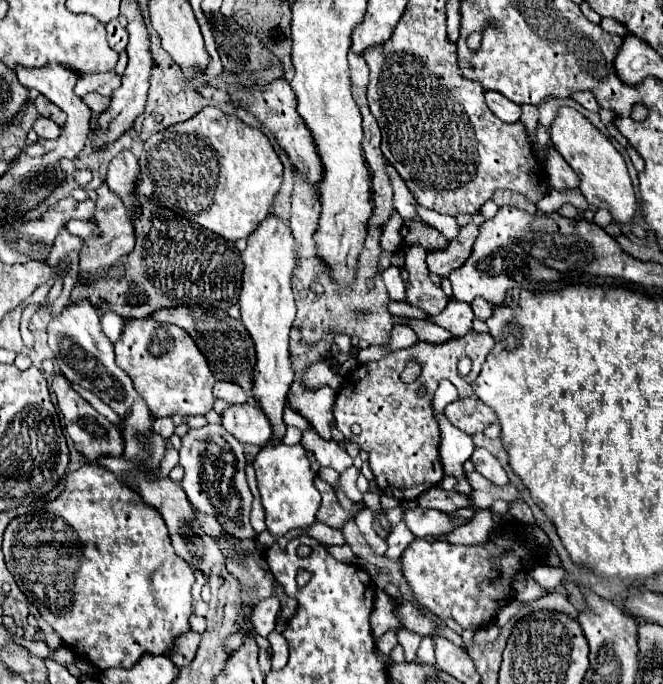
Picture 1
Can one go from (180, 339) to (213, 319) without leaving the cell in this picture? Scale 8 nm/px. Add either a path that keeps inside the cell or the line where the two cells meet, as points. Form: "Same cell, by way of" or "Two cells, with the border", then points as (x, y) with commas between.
Two cells, with the border (151, 317), (163, 323), (175, 324), (184, 328), (192, 337), (200, 352), (206, 357), (210, 370), (217, 381)

